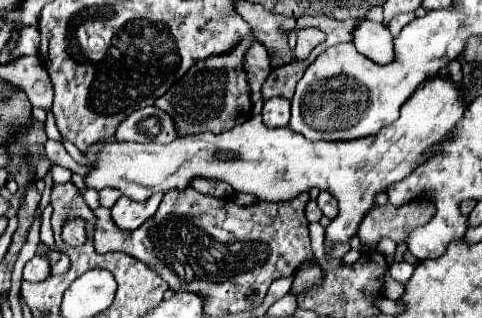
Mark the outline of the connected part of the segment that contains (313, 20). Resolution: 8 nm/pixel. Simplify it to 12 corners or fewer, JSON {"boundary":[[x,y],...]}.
{"boundary":[[300,17],[296,29],[318,27],[326,33],[320,51],[352,41],[356,19]]}

